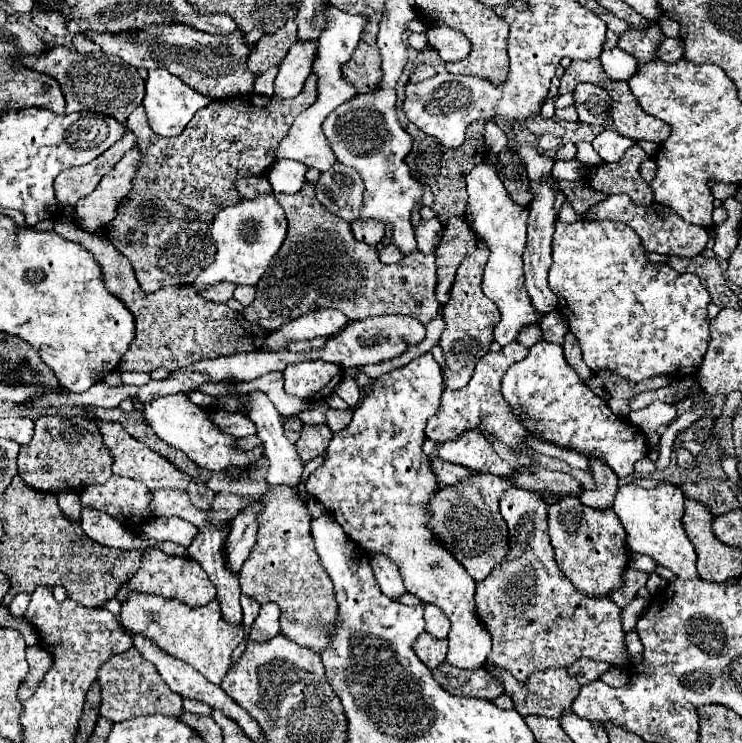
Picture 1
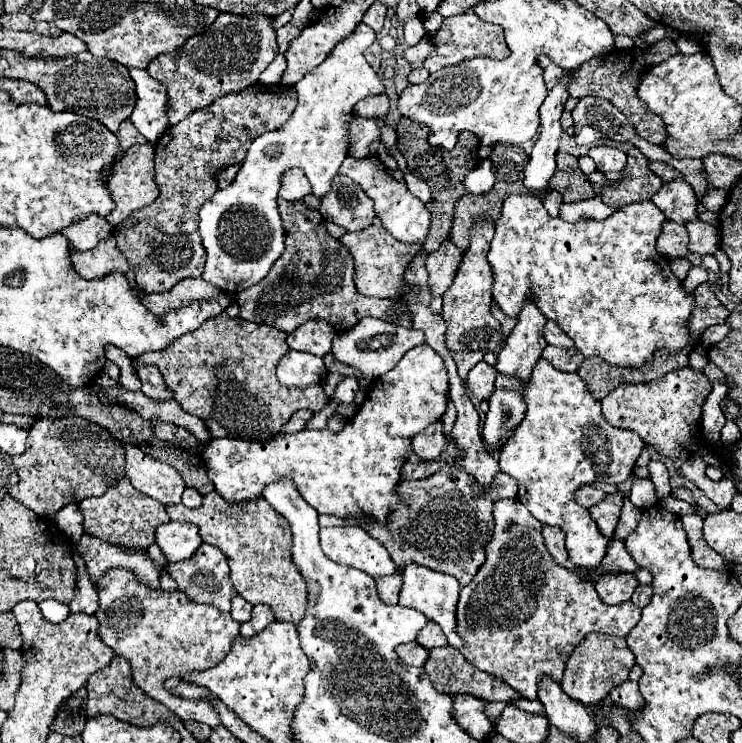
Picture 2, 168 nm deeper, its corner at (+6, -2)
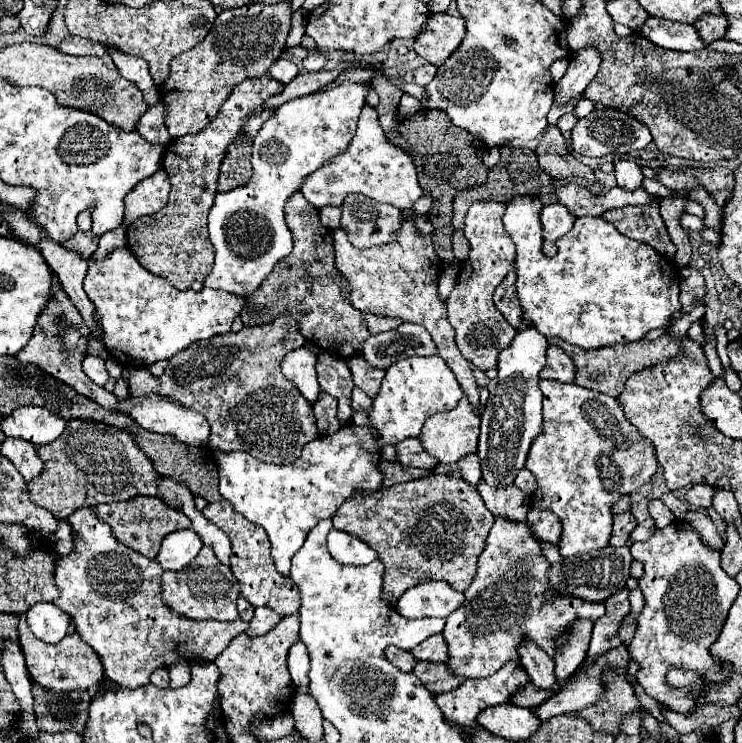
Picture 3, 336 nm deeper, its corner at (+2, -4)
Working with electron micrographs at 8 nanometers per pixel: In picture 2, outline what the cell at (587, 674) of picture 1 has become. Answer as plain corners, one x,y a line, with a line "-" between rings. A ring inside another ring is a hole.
590,634
584,642
580,642
578,650
572,652
572,658
568,660
560,686
570,698
582,704
596,704
602,702
616,684
628,680
628,672
632,666
634,666
634,654
628,650
626,638

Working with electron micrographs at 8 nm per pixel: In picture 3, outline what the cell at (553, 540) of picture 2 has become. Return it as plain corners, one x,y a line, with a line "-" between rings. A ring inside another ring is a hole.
530,508
526,522
530,524
536,538
558,544
560,542
560,520
554,512
546,512
540,508

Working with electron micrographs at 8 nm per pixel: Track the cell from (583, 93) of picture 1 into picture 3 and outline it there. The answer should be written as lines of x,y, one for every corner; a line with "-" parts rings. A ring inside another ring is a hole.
600,110
592,112
586,118
578,120
578,124
572,128
572,150
582,156
602,158
608,154
628,154
630,150
642,150
652,142
652,136
648,128
638,122
636,118
620,112
620,110

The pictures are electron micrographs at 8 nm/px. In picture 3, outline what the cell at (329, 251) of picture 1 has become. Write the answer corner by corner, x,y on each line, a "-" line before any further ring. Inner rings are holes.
296,192
286,204
286,222
294,236
294,250
290,256
280,260
270,276
260,284
260,288
246,298
246,306
240,312
244,326
262,326
272,322
284,312
296,316
304,338
316,344
320,350
338,356
350,358
362,352
366,338
388,332
398,326
396,320
378,318
374,314
356,312
348,304
348,282
334,268
334,240
332,230
322,226
318,210
308,204
308,200

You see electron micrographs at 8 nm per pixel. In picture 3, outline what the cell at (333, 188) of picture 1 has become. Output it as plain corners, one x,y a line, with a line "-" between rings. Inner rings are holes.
348,196
348,200
342,204
342,230
348,234
350,244
360,250
374,248
374,246
386,246
386,244
394,242
404,220
406,218
404,218
402,210
398,210
390,204
374,202
366,196

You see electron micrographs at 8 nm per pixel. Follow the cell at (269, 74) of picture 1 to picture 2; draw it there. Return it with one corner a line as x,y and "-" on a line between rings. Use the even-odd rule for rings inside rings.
287,23
276,31
278,53
284,54
288,50
290,42
301,34
301,31
292,24

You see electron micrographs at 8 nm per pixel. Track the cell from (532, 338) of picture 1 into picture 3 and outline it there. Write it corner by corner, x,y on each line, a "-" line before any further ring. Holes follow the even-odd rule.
512,268
508,272
508,276
504,278
504,282
496,288
494,292
494,304
496,308
504,314
504,318
514,326
518,328
520,324
520,314
522,314
522,308
520,308
520,302
518,302
518,296
516,296
516,268

